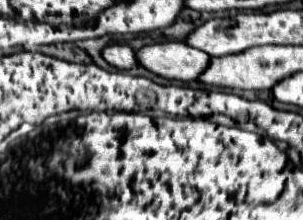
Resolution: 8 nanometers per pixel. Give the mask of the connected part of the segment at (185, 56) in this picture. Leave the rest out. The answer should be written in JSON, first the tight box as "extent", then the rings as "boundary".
{"extent":[137,43,211,81],"boundary":[[[157,43],[137,51],[139,63],[155,75],[171,81],[197,81],[211,57],[187,43]]]}

